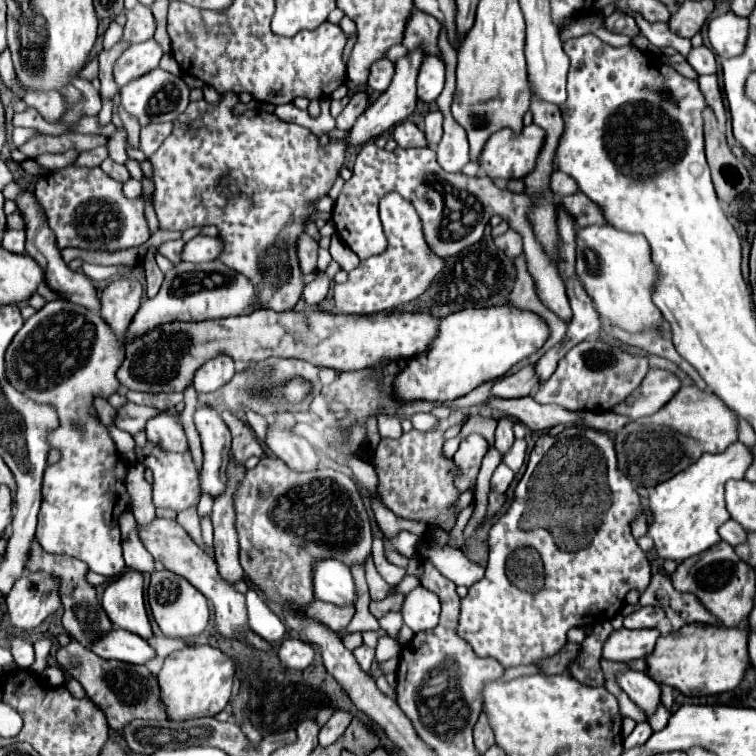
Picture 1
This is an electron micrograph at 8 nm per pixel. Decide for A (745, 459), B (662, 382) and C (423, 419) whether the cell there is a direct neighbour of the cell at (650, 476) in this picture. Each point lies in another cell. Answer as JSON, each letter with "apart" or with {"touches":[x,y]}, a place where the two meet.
{"A":{"touches":[692,464]},"B":{"touches":[661,407]},"C":"apart"}

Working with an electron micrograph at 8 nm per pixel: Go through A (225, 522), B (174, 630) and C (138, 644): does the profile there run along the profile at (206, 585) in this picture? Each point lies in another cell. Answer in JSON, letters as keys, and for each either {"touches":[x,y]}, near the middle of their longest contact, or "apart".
{"A":{"touches":[219,573]},"B":{"touches":[187,580]},"C":"apart"}

